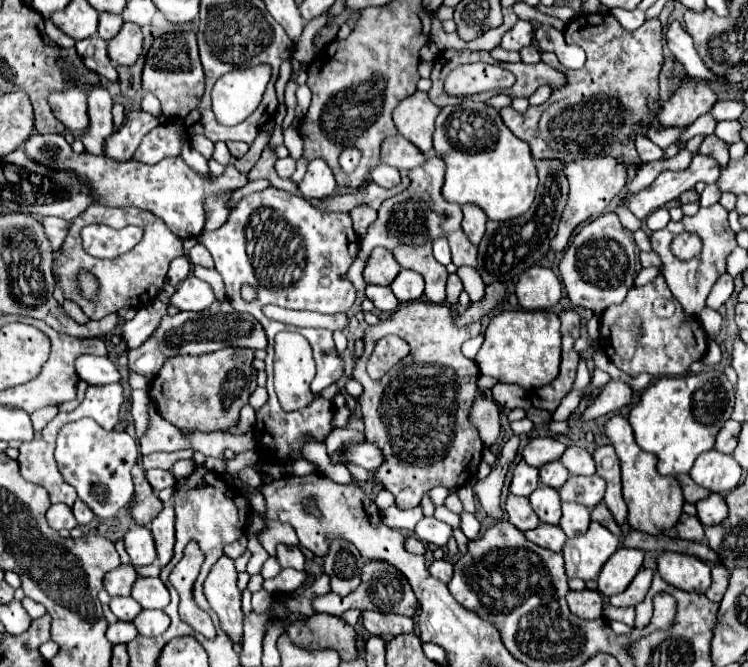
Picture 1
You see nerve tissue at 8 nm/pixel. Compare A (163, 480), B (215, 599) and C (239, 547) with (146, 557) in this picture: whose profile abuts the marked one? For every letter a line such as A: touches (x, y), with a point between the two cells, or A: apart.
A: apart
B: apart
C: apart

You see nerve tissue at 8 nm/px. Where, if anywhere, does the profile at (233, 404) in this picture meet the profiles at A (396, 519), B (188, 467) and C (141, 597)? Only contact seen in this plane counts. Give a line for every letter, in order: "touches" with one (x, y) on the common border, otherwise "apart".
A: apart
B: apart
C: apart

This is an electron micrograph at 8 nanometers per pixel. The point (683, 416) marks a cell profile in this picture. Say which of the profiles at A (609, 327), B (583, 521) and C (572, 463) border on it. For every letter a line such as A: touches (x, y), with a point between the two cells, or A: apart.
A: touches (673, 376)
B: apart
C: apart

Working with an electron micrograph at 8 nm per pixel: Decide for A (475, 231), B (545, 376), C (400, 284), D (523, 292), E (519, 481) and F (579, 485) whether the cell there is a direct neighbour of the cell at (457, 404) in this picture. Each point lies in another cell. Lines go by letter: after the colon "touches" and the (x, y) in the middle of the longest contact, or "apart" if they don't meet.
A: apart
B: touches (477, 366)
C: touches (412, 301)
D: apart
E: apart
F: apart

